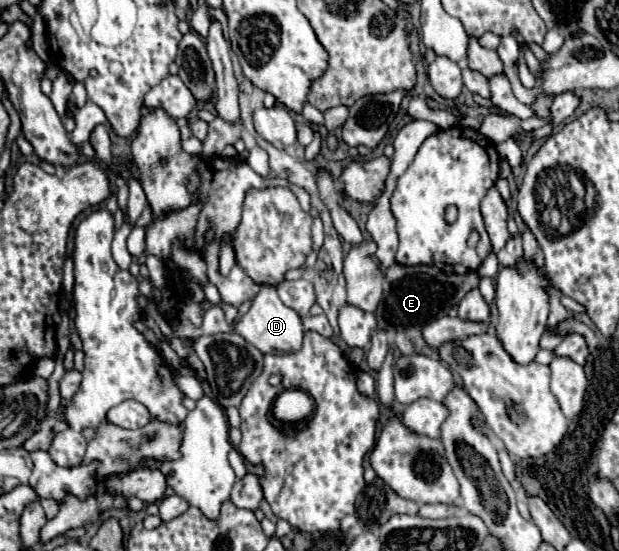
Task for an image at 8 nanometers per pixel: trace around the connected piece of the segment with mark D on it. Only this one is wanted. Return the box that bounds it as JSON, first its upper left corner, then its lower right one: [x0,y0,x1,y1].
[235,286,303,354]

